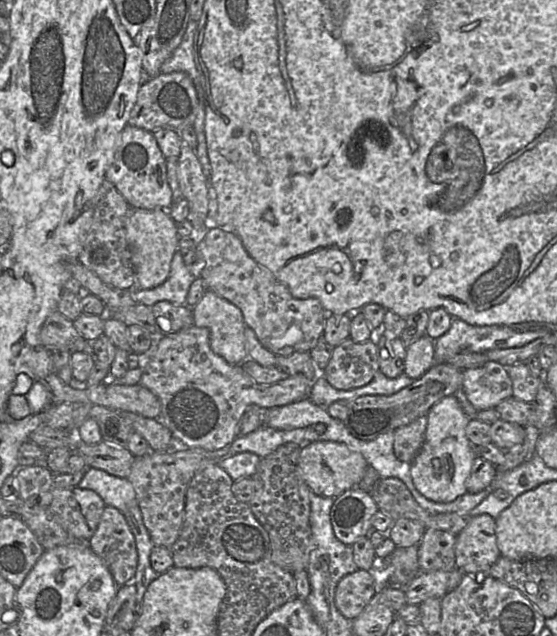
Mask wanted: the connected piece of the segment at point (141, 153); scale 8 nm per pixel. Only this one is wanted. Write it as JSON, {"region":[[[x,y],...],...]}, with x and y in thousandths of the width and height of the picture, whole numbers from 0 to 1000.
{"region":[[[232,195],[223,200],[215,230],[190,269],[189,281],[208,294],[237,327],[303,329],[309,322],[309,300],[300,285],[298,250],[269,206]]]}

